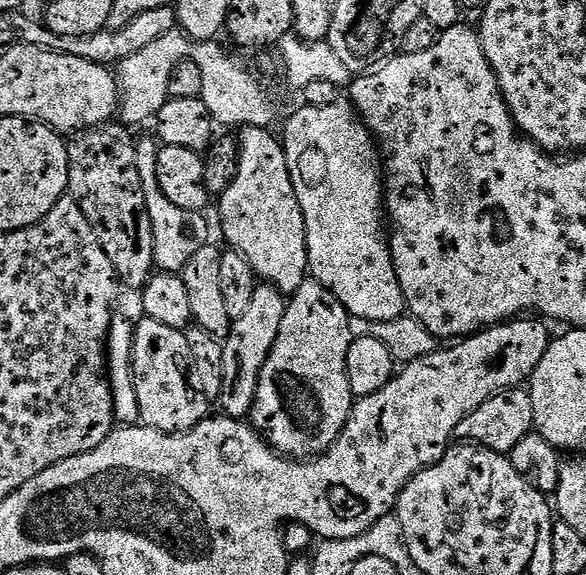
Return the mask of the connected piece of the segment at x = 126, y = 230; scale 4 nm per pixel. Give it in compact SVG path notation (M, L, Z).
M110 121L101 127L93 127L90 131L78 134L69 148L69 189L68 194L83 209L83 217L91 225L103 253L113 266L113 272L122 284L134 289L144 287L154 270L153 234L151 221L145 204L146 184L141 183L141 167L137 164L137 151L133 148L133 135L128 126L117 121Z

